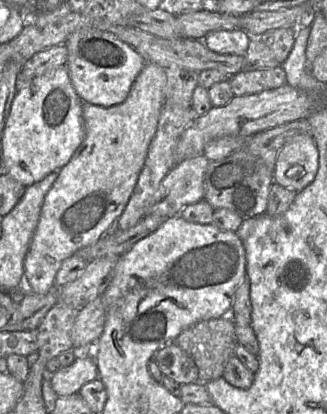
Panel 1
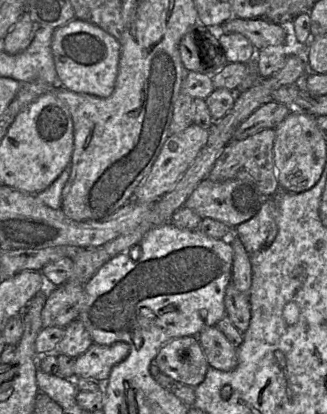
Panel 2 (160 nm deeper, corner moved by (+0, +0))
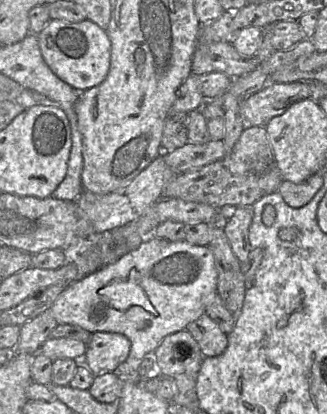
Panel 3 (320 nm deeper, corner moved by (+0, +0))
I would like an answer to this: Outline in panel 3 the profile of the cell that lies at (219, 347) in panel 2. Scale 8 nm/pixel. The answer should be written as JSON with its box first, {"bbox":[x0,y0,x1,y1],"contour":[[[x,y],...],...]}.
{"bbox":[186,313,227,357],"contour":[[[206,313],[189,323],[186,330],[197,341],[204,357],[221,355],[227,345],[227,335]]]}

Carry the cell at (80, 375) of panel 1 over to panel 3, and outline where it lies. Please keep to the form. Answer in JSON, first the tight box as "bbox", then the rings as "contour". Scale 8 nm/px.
{"bbox":[80,332,130,376],"contour":[[[95,332],[87,342],[87,348],[80,363],[85,364],[96,376],[114,372],[130,352],[129,339],[120,333]]]}

